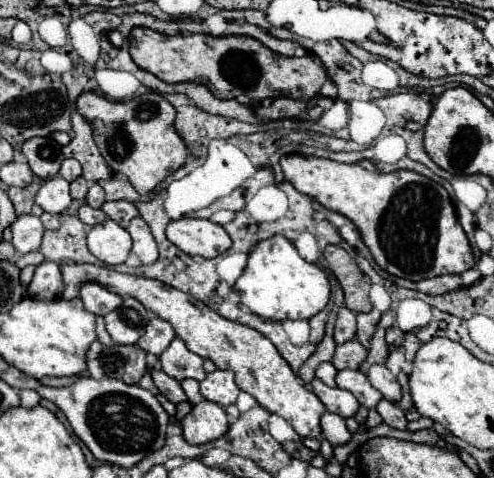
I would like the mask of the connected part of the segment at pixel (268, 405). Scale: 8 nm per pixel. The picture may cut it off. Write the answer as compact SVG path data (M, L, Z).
M65 263L61 265L61 269L67 289L69 285L79 287L83 283L93 281L121 297L135 297L149 311L155 311L159 317L169 321L177 331L177 337L181 337L193 353L211 359L219 369L231 369L235 373L235 383L243 391L253 395L259 401L259 405L265 407L267 411L283 417L301 437L317 439L321 435L319 419L327 411L325 405L319 401L319 397L313 391L305 389L305 385L299 385L299 379L291 371L289 363L279 355L275 345L259 331L217 315L213 309L197 301L193 295L187 295L157 279L117 273L111 267L99 267L89 263L73 263L73 265Z

